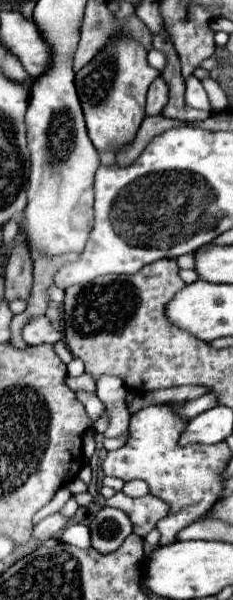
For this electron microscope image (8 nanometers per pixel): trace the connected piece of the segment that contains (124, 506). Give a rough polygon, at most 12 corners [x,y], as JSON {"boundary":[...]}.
{"boundary":[[123,492],[107,506],[123,510],[133,532],[145,538],[169,510],[151,494],[129,498]]}

